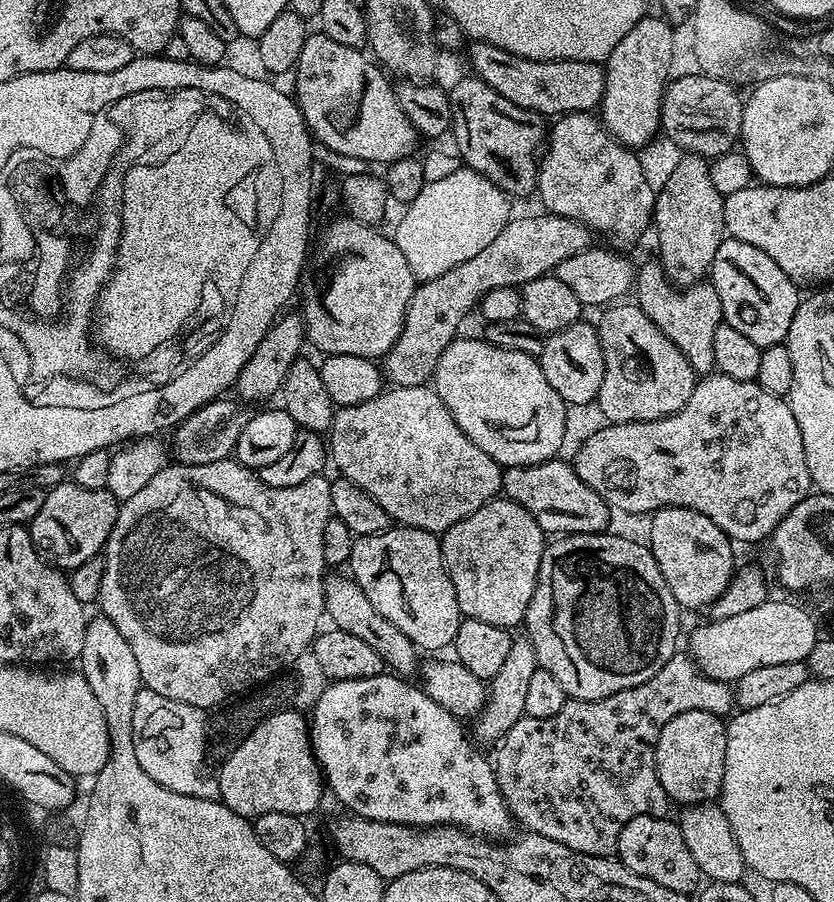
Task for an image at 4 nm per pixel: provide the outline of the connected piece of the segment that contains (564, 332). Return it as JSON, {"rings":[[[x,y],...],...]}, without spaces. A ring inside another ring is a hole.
{"rings":[[[577,322],[566,326],[562,330],[551,333],[544,340],[544,349],[538,357],[542,370],[546,374],[546,382],[558,390],[564,403],[569,406],[575,404],[592,404],[602,386],[604,373],[604,359],[600,334],[595,327],[592,328],[585,322]]]}

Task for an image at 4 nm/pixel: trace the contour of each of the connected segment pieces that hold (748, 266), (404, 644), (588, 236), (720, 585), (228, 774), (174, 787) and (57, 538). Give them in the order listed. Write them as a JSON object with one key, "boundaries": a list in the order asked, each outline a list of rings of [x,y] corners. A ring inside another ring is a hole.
{"boundaries":[[[[725,238],[718,246],[718,254],[714,254],[710,282],[722,301],[724,323],[734,326],[734,330],[739,330],[745,338],[750,338],[754,346],[769,348],[787,341],[790,322],[794,322],[802,292],[796,281],[785,274],[782,266],[770,258],[770,254],[758,250],[758,246],[750,246],[750,242]]],[[[329,575],[324,581],[324,616],[332,619],[335,627],[341,628],[346,634],[354,634],[354,638],[362,638],[382,658],[385,669],[391,670],[401,678],[412,678],[417,675],[422,664],[422,656],[414,642],[394,626],[394,622],[386,622],[378,610],[374,610],[370,598],[358,585],[351,575],[344,576]]],[[[543,214],[544,216],[520,216],[512,218],[503,227],[494,242],[486,249],[479,251],[474,258],[446,270],[440,277],[417,283],[414,294],[410,298],[410,306],[406,310],[406,318],[402,326],[402,334],[394,346],[382,357],[382,371],[384,379],[389,385],[397,388],[409,388],[419,384],[427,385],[431,381],[434,370],[438,366],[438,358],[442,358],[442,350],[450,346],[450,342],[457,339],[460,323],[468,316],[468,311],[475,309],[490,290],[499,288],[520,288],[539,276],[555,273],[558,262],[570,258],[574,254],[582,254],[582,250],[593,247],[594,233],[582,222]]],[[[660,508],[651,517],[649,545],[662,570],[662,578],[666,578],[666,586],[670,586],[670,594],[674,594],[681,609],[707,609],[732,580],[733,541],[706,514],[698,514],[693,508]]],[[[281,710],[265,717],[239,745],[223,757],[220,768],[220,784],[218,780],[219,799],[234,814],[255,818],[262,814],[290,814],[308,818],[308,815],[320,804],[320,791],[326,785],[320,774],[320,765],[312,753],[310,724],[296,712]]],[[[141,687],[134,750],[138,754],[138,766],[142,766],[158,786],[166,786],[166,790],[179,796],[213,799],[213,781],[211,784],[200,777],[206,755],[206,716],[201,709],[186,702],[174,702],[174,698],[162,698],[162,694]]],[[[71,482],[49,488],[44,493],[42,510],[34,514],[30,525],[36,552],[53,568],[80,568],[103,553],[119,513],[120,504],[107,488],[86,490]]]]}

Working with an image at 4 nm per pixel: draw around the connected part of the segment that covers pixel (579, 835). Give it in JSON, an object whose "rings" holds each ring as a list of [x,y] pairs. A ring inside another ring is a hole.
{"rings":[[[674,655],[670,658],[670,662],[666,662],[666,666],[662,666],[662,670],[658,670],[658,674],[654,674],[654,678],[650,678],[645,684],[630,686],[626,690],[618,690],[618,694],[610,694],[601,700],[568,698],[565,699],[562,710],[558,710],[558,714],[554,714],[554,718],[534,718],[524,715],[521,720],[514,722],[514,726],[510,726],[510,730],[506,730],[495,745],[497,748],[496,756],[494,755],[494,767],[498,790],[504,795],[504,801],[508,806],[508,811],[512,813],[513,821],[517,825],[524,824],[520,826],[523,826],[527,831],[537,832],[546,838],[554,838],[554,842],[562,842],[562,846],[570,846],[570,850],[575,852],[590,854],[591,856],[612,856],[616,850],[618,834],[622,834],[622,826],[626,826],[626,822],[630,822],[630,818],[638,818],[639,816],[667,817],[669,815],[670,801],[666,790],[662,790],[662,782],[656,773],[656,743],[662,726],[666,726],[666,722],[670,722],[670,718],[674,718],[678,714],[686,714],[686,710],[706,710],[715,716],[724,718],[733,711],[733,708],[734,688],[729,681],[716,680],[713,676],[707,676],[696,665],[691,655]]]}

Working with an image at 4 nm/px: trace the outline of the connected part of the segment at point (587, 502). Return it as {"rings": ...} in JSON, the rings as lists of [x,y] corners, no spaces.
{"rings":[[[553,458],[534,466],[503,469],[500,486],[503,495],[525,508],[545,534],[608,531],[608,503],[594,494],[582,478],[578,478],[575,467],[569,461],[567,464],[564,458]]]}

